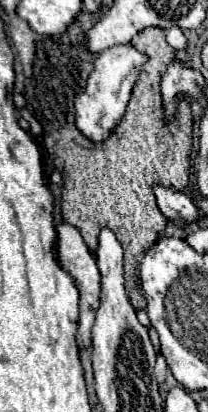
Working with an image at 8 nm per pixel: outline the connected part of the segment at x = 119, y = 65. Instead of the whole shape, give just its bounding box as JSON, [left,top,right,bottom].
[75,45,145,143]

